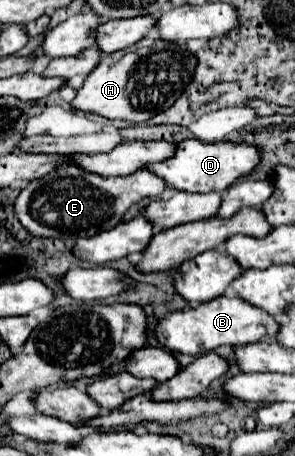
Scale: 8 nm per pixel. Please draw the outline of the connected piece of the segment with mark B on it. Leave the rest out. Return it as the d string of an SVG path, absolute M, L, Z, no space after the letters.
M218 296L218 298L202 302L198 306L190 306L186 310L176 310L176 312L166 314L164 318L158 320L154 334L156 334L156 340L164 348L168 348L172 352L198 356L198 354L210 352L222 344L238 346L238 344L246 344L246 340L256 342L262 334L274 336L276 320L272 316L268 316L266 312L242 302L236 296Z

